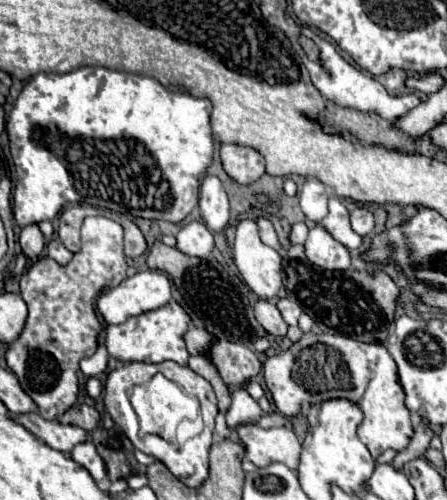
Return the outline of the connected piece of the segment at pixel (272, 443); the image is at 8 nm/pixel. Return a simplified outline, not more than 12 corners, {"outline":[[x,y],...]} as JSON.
{"outline":[[236,426],[254,466],[282,462],[296,470],[300,442],[284,426]]}

